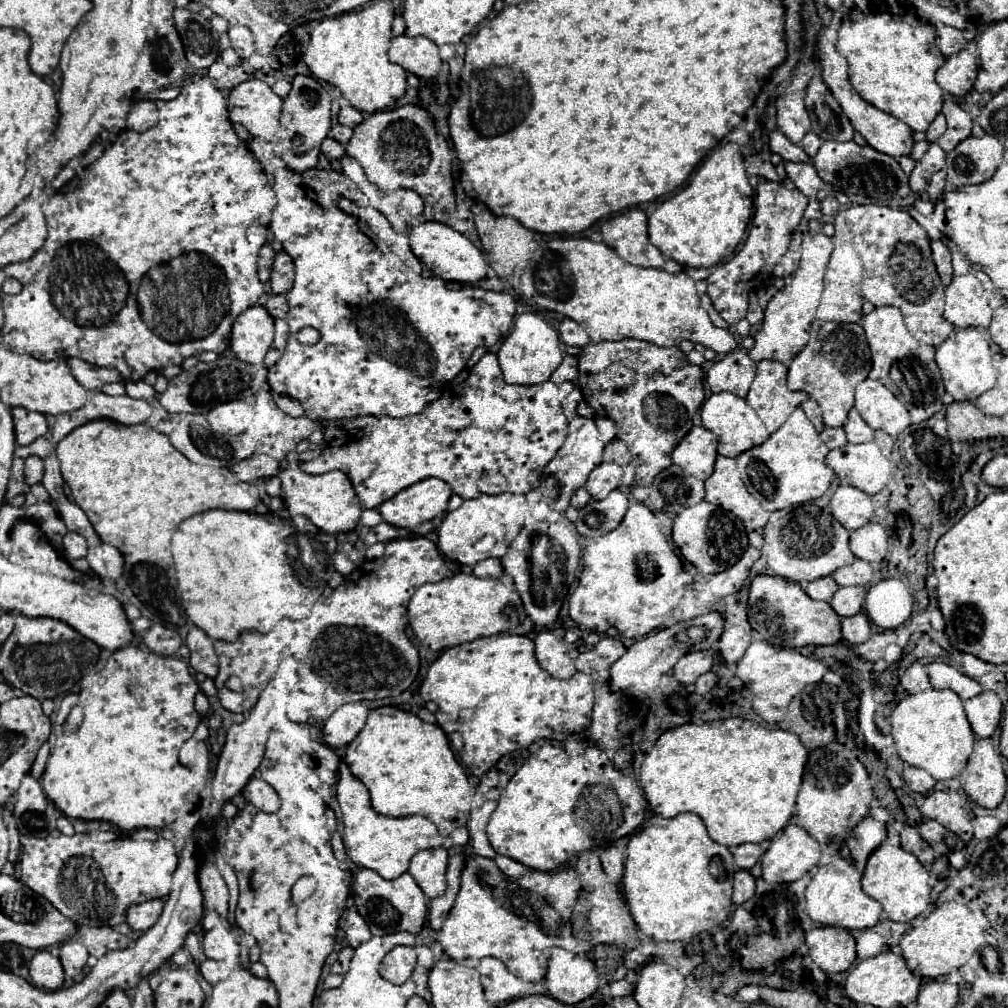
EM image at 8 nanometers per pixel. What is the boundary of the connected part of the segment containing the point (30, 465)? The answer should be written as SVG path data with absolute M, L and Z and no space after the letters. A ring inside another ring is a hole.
M30 456L26 460L26 482L28 486L36 484L36 482L42 482L46 470L44 470L44 460L38 458L38 456Z

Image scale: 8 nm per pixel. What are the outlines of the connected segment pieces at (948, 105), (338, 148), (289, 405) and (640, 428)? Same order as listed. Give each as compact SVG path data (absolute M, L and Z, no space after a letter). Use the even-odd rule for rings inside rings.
M944 100L942 102L942 112L945 112L948 123L948 132L944 134L944 138L948 138L948 142L944 142L944 144L948 144L948 148L946 150L950 150L950 146L952 146L952 140L957 138L957 144L960 142L960 138L962 140L968 137L970 134L970 126L972 126L972 116L968 114L968 112L964 112L964 109L958 104L954 104L952 100Z
M324 138L324 142L322 142L322 152L330 158L330 160L336 160L336 158L342 158L344 154L346 154L346 146L342 144L342 142L338 142L338 140L334 140L334 138Z
M274 394L274 404L284 412L284 414L288 414L288 416L302 416L304 414L304 410L302 410L302 406L294 400L294 398L288 398L288 396L278 396L278 394Z
M624 338L618 342L590 342L578 356L578 368L590 406L620 426L620 438L630 446L632 464L636 466L636 482L650 486L654 476L672 464L670 450L690 432L692 418L704 402L700 366L690 364L680 348Z

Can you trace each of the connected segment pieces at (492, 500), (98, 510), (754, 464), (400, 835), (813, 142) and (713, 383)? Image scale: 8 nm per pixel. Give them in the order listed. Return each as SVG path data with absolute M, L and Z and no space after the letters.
M478 494L472 500L464 500L458 510L448 512L444 516L442 524L438 526L436 546L448 560L456 564L472 566L482 558L500 558L506 552L510 540L516 536L516 532L524 526L524 512L524 496L520 494Z
M92 420L76 428L64 440L56 442L54 454L58 454L62 474L72 488L74 502L88 514L96 536L114 544L122 554L122 580L128 584L138 602L164 626L188 622L180 602L176 566L170 550L172 534L186 518L212 508L254 512L260 502L260 492L256 486L252 482L240 482L234 478L230 468L222 468L222 472L218 472L210 466L198 466L190 462L172 446L168 436L158 434L158 430L150 428L148 424L124 426L110 420Z
M794 408L782 426L766 442L752 446L736 456L738 476L746 490L760 502L766 512L780 510L788 504L800 504L820 498L834 480L834 470L824 462L828 446L820 440L812 422L800 408Z
M341 761L338 768L338 803L344 824L343 840L354 864L370 868L382 874L382 878L398 878L398 874L404 874L408 870L410 860L418 850L442 846L442 836L426 816L414 814L404 818L388 818L378 814L370 804L368 788L350 774L348 765Z
M808 132L804 138L802 138L802 150L812 158L814 154L816 154L816 150L820 148L820 138L816 136L816 134L812 134L812 132Z
M732 350L706 371L705 380L710 393L734 392L744 396L754 380L756 360L746 350Z

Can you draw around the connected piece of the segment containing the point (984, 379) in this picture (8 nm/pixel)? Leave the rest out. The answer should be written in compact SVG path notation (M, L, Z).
M956 326L952 334L936 348L936 364L940 366L944 388L954 400L974 400L978 394L990 390L998 376L992 364L990 346L974 326Z

